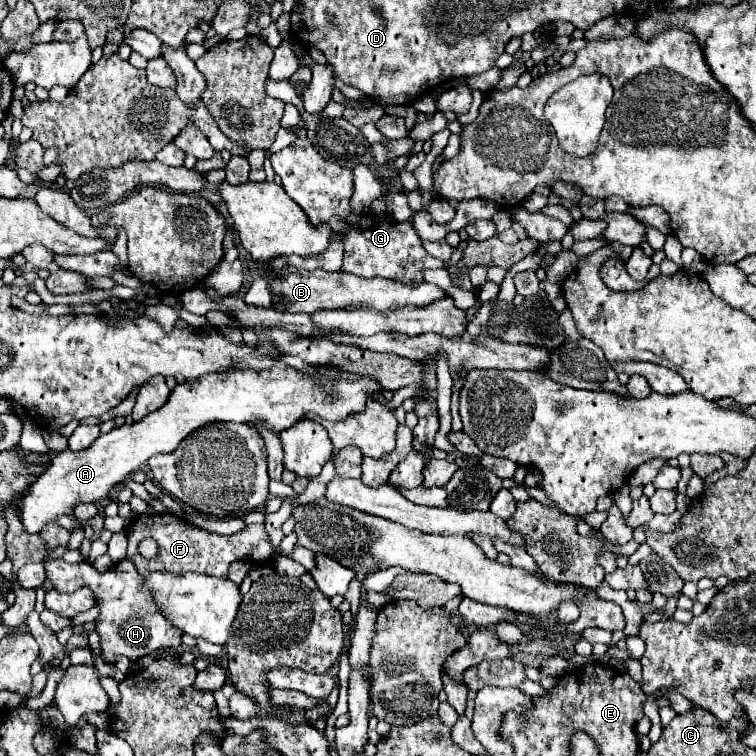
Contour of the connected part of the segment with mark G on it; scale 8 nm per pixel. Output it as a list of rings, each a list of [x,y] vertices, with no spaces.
[[[295,139],[285,149],[273,153],[271,163],[275,173],[279,173],[283,179],[283,189],[307,213],[311,225],[329,223],[331,241],[343,235],[345,253],[339,271],[359,277],[385,277],[405,285],[419,285],[425,269],[445,267],[443,261],[425,253],[411,221],[395,221],[391,215],[377,217],[373,213],[355,215],[349,205],[355,191],[353,169],[327,161],[307,139]]]

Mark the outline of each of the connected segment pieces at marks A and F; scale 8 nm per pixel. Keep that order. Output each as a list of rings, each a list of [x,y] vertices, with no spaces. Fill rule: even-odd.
[[[275,365],[275,369],[231,369],[225,373],[207,373],[207,377],[199,377],[199,381],[185,381],[181,385],[177,385],[173,389],[173,393],[169,395],[167,403],[157,409],[155,413],[149,413],[143,421],[139,423],[131,423],[131,425],[121,425],[115,427],[113,431],[97,437],[97,441],[85,449],[85,451],[63,451],[53,455],[51,465],[47,467],[47,471],[39,477],[39,481],[35,485],[29,487],[29,493],[21,499],[19,509],[21,509],[21,523],[29,533],[39,533],[43,529],[45,523],[49,521],[57,521],[57,517],[61,515],[69,515],[69,511],[85,501],[99,501],[103,497],[107,497],[107,493],[121,483],[123,479],[127,479],[133,471],[141,469],[143,463],[149,461],[149,457],[157,455],[157,453],[173,453],[177,449],[177,445],[195,429],[203,427],[203,425],[211,425],[211,423],[249,423],[249,425],[263,425],[275,433],[281,433],[287,427],[293,427],[305,413],[315,413],[327,421],[341,421],[349,415],[355,415],[359,411],[365,409],[367,401],[371,401],[375,395],[383,393],[383,387],[377,379],[369,377],[369,375],[357,375],[357,373],[349,373],[345,369],[337,369],[339,375],[335,379],[329,377],[311,377],[295,367],[289,365]]]
[[[143,513],[143,515],[135,517],[133,523],[129,525],[127,537],[129,537],[127,557],[133,559],[133,563],[141,575],[147,575],[149,571],[169,571],[169,573],[175,573],[181,577],[183,573],[191,571],[191,573],[203,573],[203,575],[227,579],[227,569],[237,559],[245,557],[257,565],[265,565],[265,561],[271,561],[271,557],[273,557],[273,547],[269,543],[269,535],[265,533],[263,525],[247,525],[245,531],[235,533],[235,535],[217,535],[217,533],[199,529],[171,513],[163,513],[163,515]],[[143,537],[153,537],[157,541],[157,547],[159,547],[157,559],[149,561],[149,559],[141,557],[139,543],[143,541]]]

